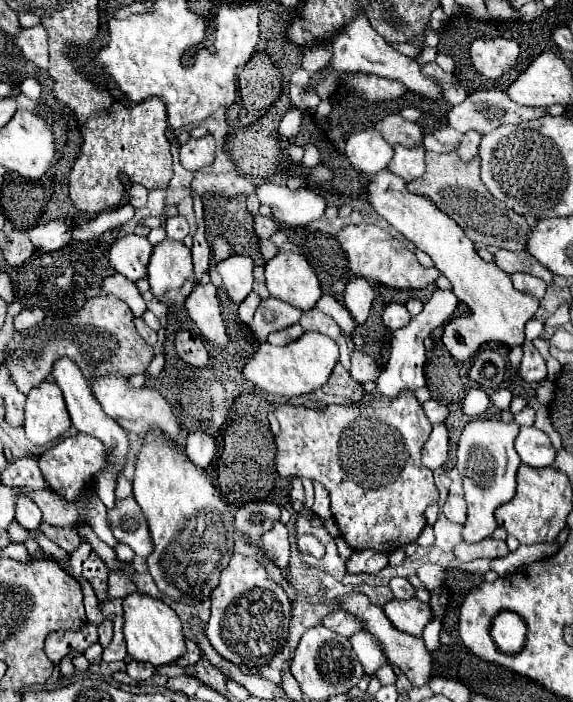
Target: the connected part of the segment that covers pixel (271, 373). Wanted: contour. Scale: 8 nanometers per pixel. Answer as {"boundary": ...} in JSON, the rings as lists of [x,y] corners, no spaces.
{"boundary":[[[305,332],[299,340],[287,346],[271,346],[267,342],[261,344],[257,354],[243,366],[243,376],[249,382],[253,382],[253,386],[257,386],[267,394],[297,398],[319,390],[327,382],[337,360],[339,360],[339,348],[329,336],[317,332]]]}

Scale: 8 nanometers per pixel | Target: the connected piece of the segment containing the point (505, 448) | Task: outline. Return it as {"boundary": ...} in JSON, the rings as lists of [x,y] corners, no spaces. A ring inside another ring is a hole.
{"boundary":[[[471,420],[461,434],[457,444],[457,470],[463,478],[465,502],[467,502],[467,522],[463,526],[465,542],[481,542],[489,538],[497,528],[495,510],[513,498],[517,488],[517,468],[521,464],[519,454],[515,452],[513,444],[519,434],[517,422],[501,422],[501,420]]]}

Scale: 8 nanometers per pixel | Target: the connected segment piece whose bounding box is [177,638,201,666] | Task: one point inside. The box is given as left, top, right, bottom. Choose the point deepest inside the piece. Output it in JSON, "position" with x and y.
{"position":[192,655]}

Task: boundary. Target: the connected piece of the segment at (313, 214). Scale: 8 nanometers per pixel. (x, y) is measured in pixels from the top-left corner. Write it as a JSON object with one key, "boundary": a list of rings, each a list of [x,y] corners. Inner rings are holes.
{"boundary":[[[265,182],[255,188],[255,194],[261,204],[271,206],[277,222],[291,228],[305,228],[325,212],[325,200],[307,188],[289,190],[287,186]]]}

